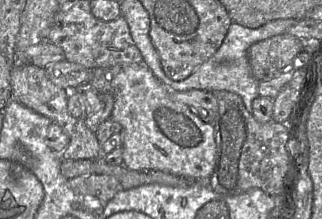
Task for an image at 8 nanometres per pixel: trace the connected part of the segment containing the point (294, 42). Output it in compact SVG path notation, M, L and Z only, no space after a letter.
M288 33L253 44L247 53L252 75L259 82L273 78L293 67L303 48L304 42Z

